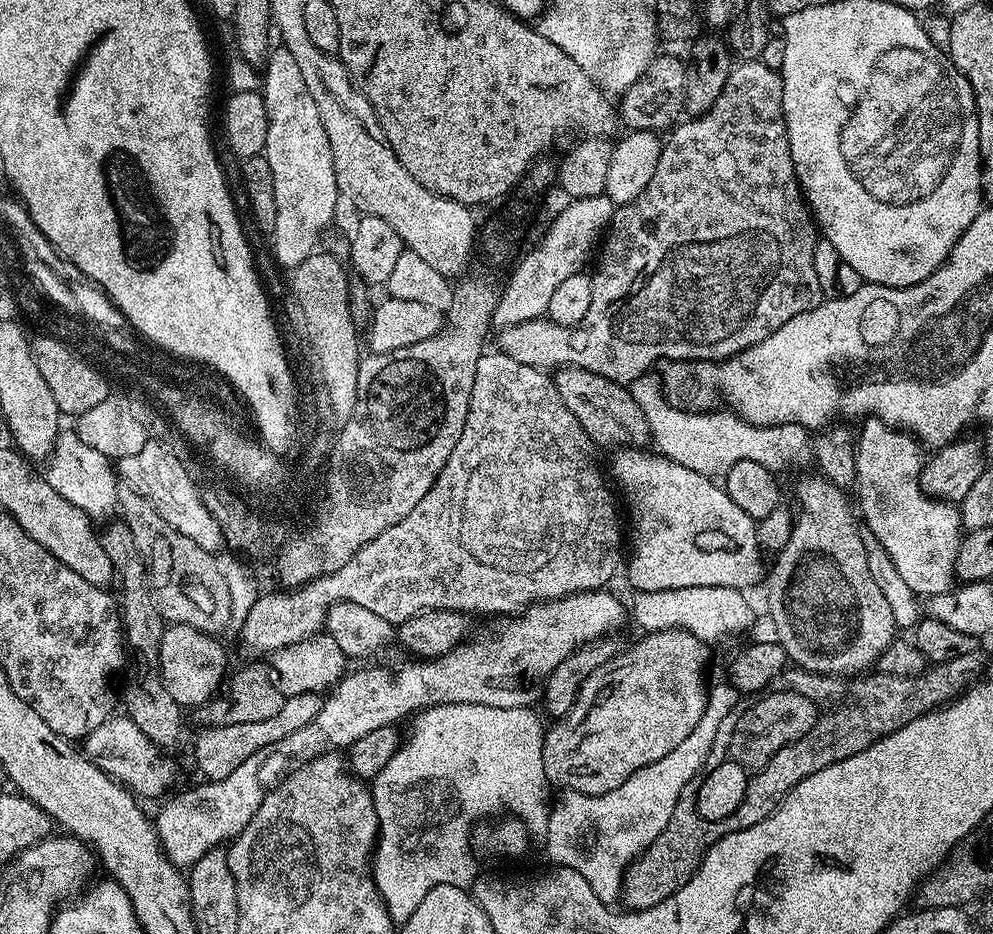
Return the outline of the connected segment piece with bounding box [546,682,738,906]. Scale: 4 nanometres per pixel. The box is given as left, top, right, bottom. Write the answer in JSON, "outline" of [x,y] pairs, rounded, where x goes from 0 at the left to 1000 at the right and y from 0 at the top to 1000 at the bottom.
{"outline":[[[728,731],[712,738],[713,751],[707,769],[699,782],[695,782],[695,790],[679,799],[671,812],[663,812],[663,816],[647,820],[647,824],[630,833],[626,842],[605,852],[568,846],[561,857],[559,853],[555,858],[550,892],[555,924],[582,931],[606,967],[616,970],[624,964],[624,951],[636,922],[651,911],[667,889],[671,889],[671,880],[675,880],[675,872],[679,872],[679,863],[691,837],[695,837],[695,833],[699,833],[701,825],[711,816],[727,769],[731,769],[731,764],[735,764],[737,757],[743,753],[741,738],[736,731]]]}

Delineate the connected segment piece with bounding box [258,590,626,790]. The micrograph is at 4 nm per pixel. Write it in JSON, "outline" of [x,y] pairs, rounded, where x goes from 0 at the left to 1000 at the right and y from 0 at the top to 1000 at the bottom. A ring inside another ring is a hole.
{"outline":[[[599,632],[597,634],[578,634],[573,638],[566,638],[561,642],[546,642],[542,647],[533,647],[531,651],[527,652],[523,657],[512,657],[501,666],[496,672],[488,675],[484,681],[468,684],[467,688],[461,691],[457,696],[453,696],[448,702],[437,702],[434,704],[423,704],[418,709],[419,711],[407,711],[400,719],[394,719],[391,715],[371,715],[375,713],[363,713],[360,719],[351,718],[349,722],[343,724],[342,729],[329,742],[328,748],[323,753],[320,764],[316,769],[316,773],[308,773],[308,777],[304,777],[304,782],[296,782],[295,784],[287,784],[285,790],[281,792],[277,799],[269,802],[266,805],[269,813],[265,815],[265,819],[261,821],[260,834],[263,842],[267,846],[278,843],[287,831],[290,830],[296,816],[305,816],[315,807],[321,807],[327,803],[346,803],[354,800],[356,794],[361,794],[361,790],[369,790],[369,786],[373,786],[373,782],[381,782],[382,779],[393,779],[402,776],[402,771],[414,768],[416,764],[429,759],[435,758],[438,754],[484,754],[485,756],[502,756],[503,758],[530,758],[540,753],[545,748],[546,737],[548,729],[551,728],[552,723],[558,717],[558,713],[562,713],[562,709],[566,709],[566,704],[570,704],[579,694],[584,694],[587,690],[593,690],[595,685],[607,685],[619,672],[624,672],[628,668],[628,660],[630,664],[630,647],[623,642],[618,635],[612,634],[616,632]]]}

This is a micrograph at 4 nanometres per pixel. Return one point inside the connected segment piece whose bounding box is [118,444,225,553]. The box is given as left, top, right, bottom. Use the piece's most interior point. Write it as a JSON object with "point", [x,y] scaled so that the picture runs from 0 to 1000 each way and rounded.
{"point":[158,506]}

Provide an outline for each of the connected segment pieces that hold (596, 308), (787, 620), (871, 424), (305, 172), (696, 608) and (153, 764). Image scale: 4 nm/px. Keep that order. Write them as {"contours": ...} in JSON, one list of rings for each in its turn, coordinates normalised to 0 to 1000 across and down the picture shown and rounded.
{"contours":[[[[765,63],[744,65],[731,84],[731,92],[727,92],[723,109],[719,109],[719,113],[715,113],[711,122],[682,132],[672,146],[665,161],[663,178],[659,178],[658,191],[637,215],[619,224],[610,245],[602,270],[604,279],[600,283],[600,291],[595,292],[596,318],[590,340],[586,340],[586,345],[579,351],[567,351],[548,340],[505,351],[502,355],[502,373],[508,380],[518,383],[518,388],[526,388],[545,396],[559,396],[569,392],[594,396],[598,400],[606,400],[606,405],[614,405],[614,409],[632,413],[644,403],[650,401],[656,395],[653,394],[656,390],[664,391],[678,385],[732,385],[733,382],[741,381],[747,375],[767,366],[767,362],[775,362],[775,358],[796,345],[796,340],[826,325],[828,314],[824,306],[824,292],[820,289],[820,263],[824,256],[824,245],[806,203],[806,194],[802,192],[788,118],[788,84],[784,76],[771,71]]],[[[825,507],[808,511],[802,518],[802,531],[806,534],[806,549],[801,549],[795,579],[788,585],[785,590],[780,592],[781,601],[778,604],[776,601],[775,611],[771,617],[773,655],[777,658],[778,670],[781,671],[780,684],[789,692],[790,699],[794,701],[795,708],[803,716],[811,719],[823,719],[829,724],[860,724],[873,721],[885,708],[886,699],[894,694],[895,687],[903,680],[904,673],[900,666],[900,660],[896,657],[896,647],[892,645],[892,640],[888,640],[888,632],[884,632],[884,623],[880,623],[879,617],[876,616],[876,606],[872,606],[872,585],[868,585],[868,576],[864,564],[862,565],[862,559],[864,563],[863,554],[860,548],[860,554],[858,554],[858,548],[854,545],[854,535],[850,532],[853,531],[851,524],[840,520]]],[[[874,448],[864,458],[862,473],[862,516],[860,528],[866,534],[866,548],[869,562],[873,569],[888,580],[888,589],[896,593],[904,615],[912,622],[912,627],[922,634],[923,639],[934,640],[941,636],[958,634],[963,621],[963,599],[969,577],[969,562],[967,546],[962,539],[945,535],[931,526],[931,519],[926,517],[926,507],[931,503],[932,485],[928,476],[921,467],[898,458],[887,450]]],[[[278,49],[271,55],[264,73],[264,102],[270,127],[264,166],[276,185],[276,221],[280,221],[272,257],[279,281],[293,289],[319,269],[322,252],[338,231],[338,183],[328,139],[324,139],[324,126],[320,126],[320,113],[316,113],[316,105],[312,105],[292,54]]],[[[695,627],[687,632],[637,633],[634,642],[634,660],[650,678],[686,672],[702,681],[704,685],[718,687],[728,681],[737,681],[757,668],[757,651],[744,630],[727,627]]],[[[128,764],[110,767],[103,777],[99,777],[99,782],[84,789],[83,804],[91,816],[95,816],[95,820],[102,822],[107,830],[141,854],[163,851],[177,829],[174,814],[167,810],[170,808],[151,796]]]]}

